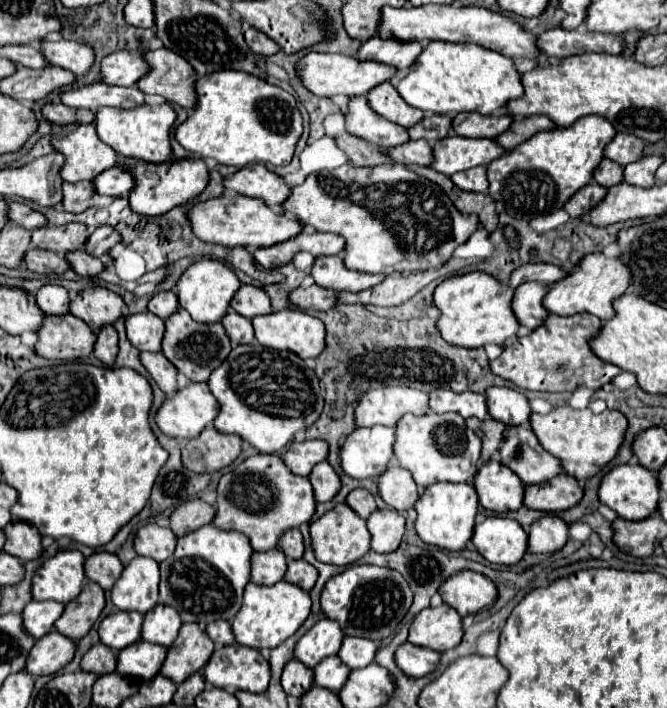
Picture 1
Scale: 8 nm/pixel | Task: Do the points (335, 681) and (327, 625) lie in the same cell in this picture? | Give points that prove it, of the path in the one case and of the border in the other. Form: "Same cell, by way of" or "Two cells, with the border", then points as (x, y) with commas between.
Two cells, with the border (313, 669), (316, 666), (318, 666), (318, 664), (322, 662), (324, 658), (338, 655)

